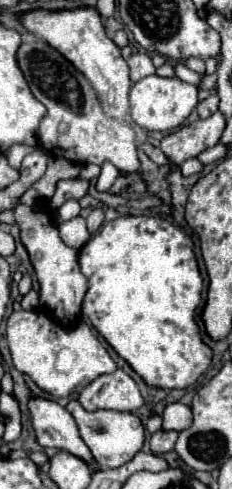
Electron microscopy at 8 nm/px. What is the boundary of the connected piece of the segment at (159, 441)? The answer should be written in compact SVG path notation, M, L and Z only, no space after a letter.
M158 430L150 436L150 452L154 454L166 454L174 448L174 442L178 438L178 432L166 432L166 430Z

